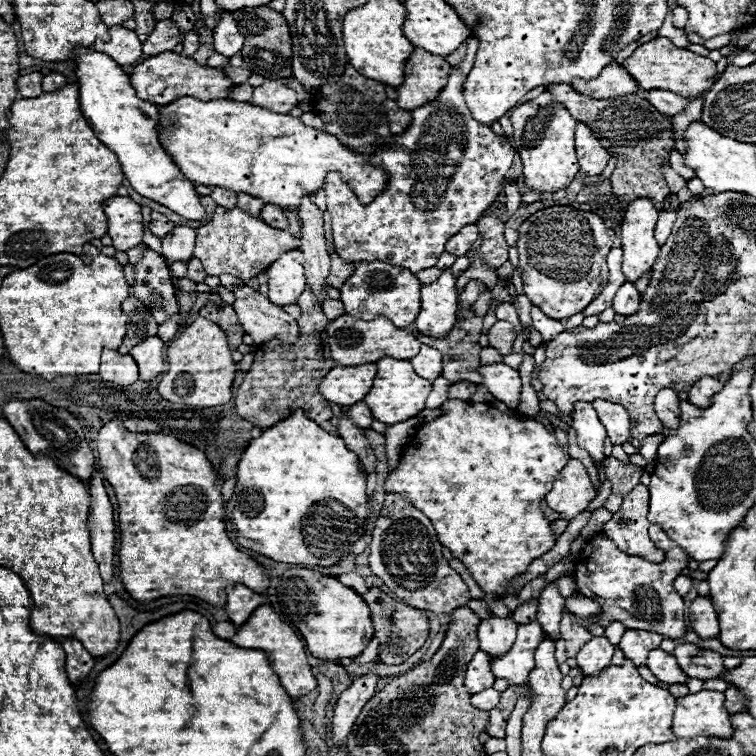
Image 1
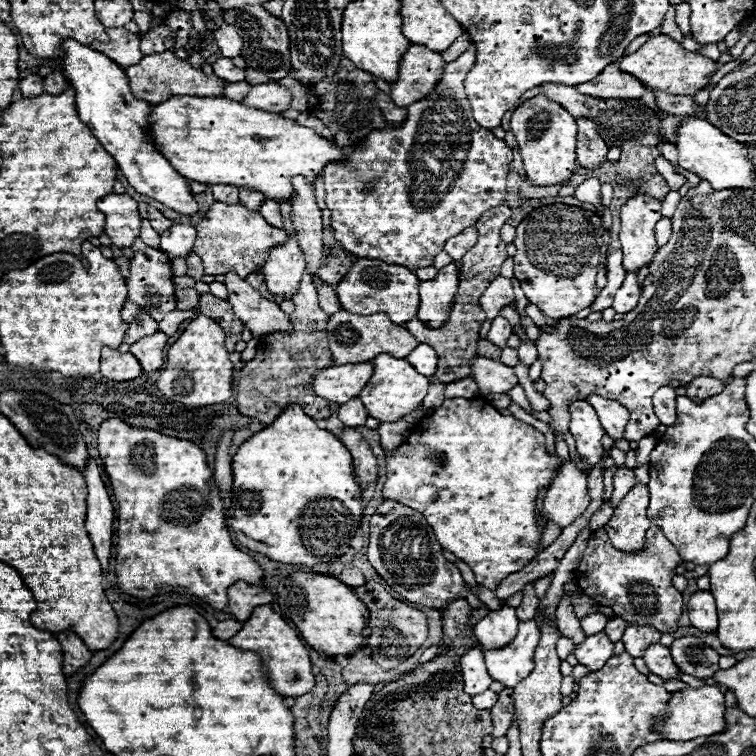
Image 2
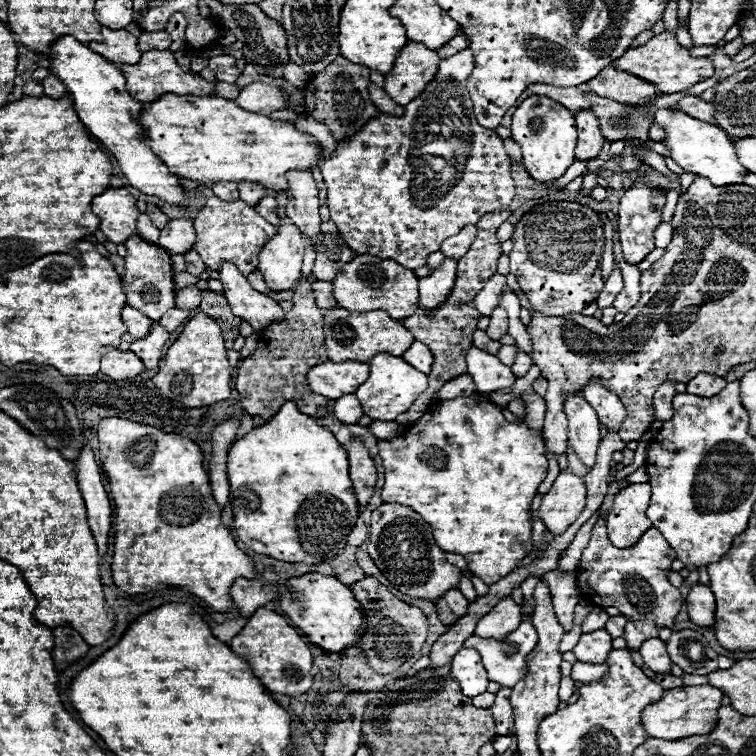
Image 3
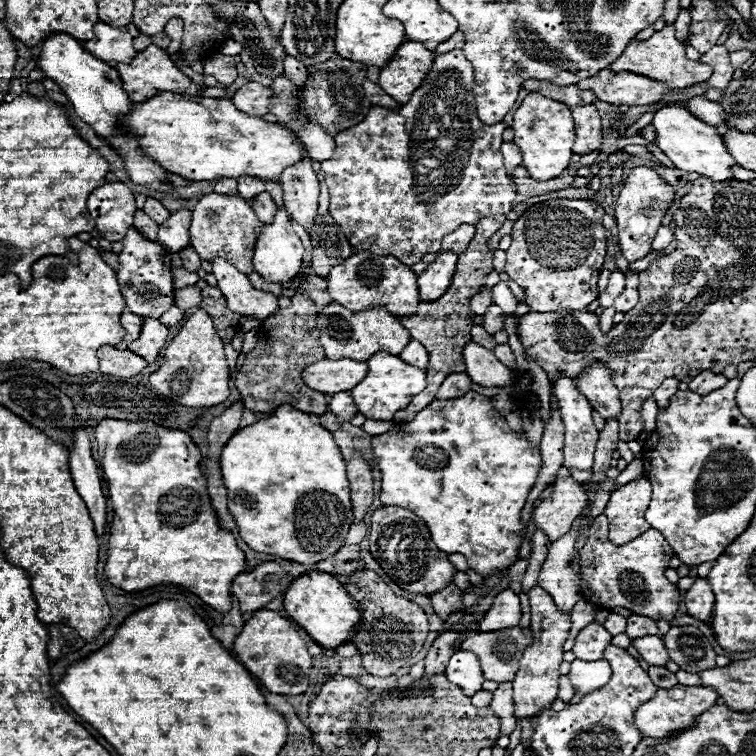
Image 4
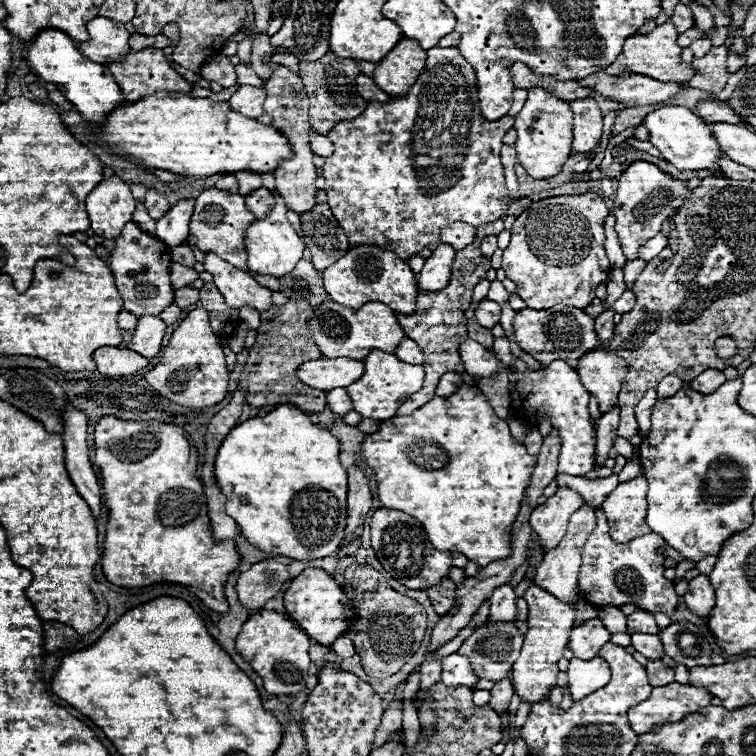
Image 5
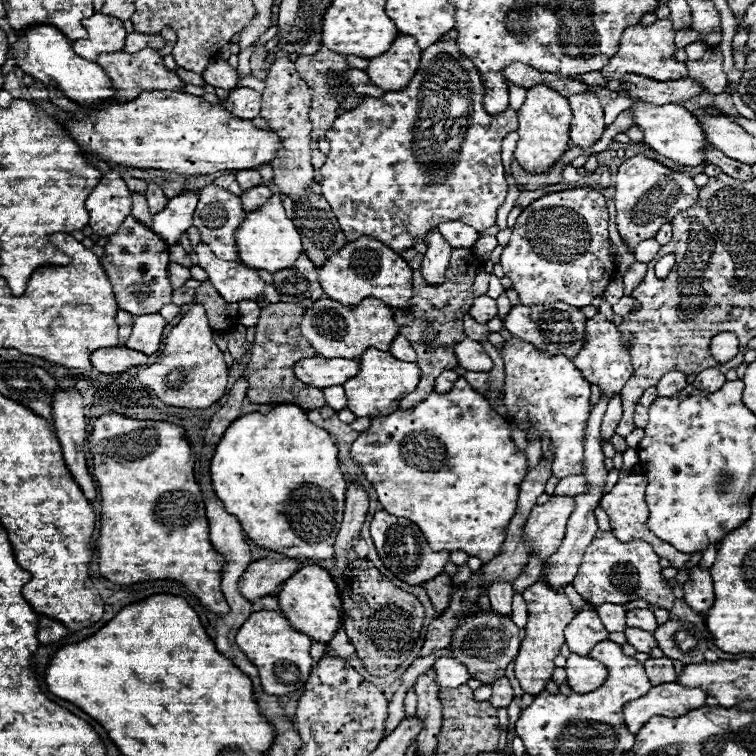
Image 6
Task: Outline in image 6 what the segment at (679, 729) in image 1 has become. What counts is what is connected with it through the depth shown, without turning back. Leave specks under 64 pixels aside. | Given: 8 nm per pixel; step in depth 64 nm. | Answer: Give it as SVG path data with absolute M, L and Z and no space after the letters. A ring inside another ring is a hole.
M676 682L652 686L652 690L640 700L624 706L624 720L632 734L638 734L652 716L680 718L690 710L706 706L708 694L702 688L688 688Z

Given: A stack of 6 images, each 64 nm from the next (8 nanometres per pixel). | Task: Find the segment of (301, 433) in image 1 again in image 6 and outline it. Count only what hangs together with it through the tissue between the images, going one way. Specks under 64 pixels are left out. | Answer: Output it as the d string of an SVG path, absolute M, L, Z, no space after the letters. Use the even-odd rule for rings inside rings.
M276 406L268 414L246 414L230 424L212 458L212 486L226 504L226 512L236 516L246 536L272 552L288 558L330 558L344 514L346 478L338 468L338 446L334 438L312 424L298 406Z

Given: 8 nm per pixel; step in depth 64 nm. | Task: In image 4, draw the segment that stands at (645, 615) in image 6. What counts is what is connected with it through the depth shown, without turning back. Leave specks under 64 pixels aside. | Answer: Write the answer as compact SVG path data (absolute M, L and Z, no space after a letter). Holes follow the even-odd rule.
M630 616L628 618L628 626L626 626L626 634L630 640L636 640L640 636L656 636L658 628L656 622L652 618L644 618L644 616Z

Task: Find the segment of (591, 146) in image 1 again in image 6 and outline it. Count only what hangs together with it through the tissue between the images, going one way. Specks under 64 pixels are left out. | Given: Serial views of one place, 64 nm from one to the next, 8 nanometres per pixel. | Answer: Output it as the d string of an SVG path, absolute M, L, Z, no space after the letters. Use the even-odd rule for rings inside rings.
M586 92L582 96L572 96L570 108L574 112L572 128L570 128L570 140L578 148L592 146L604 132L604 112L598 102L598 96L592 92Z

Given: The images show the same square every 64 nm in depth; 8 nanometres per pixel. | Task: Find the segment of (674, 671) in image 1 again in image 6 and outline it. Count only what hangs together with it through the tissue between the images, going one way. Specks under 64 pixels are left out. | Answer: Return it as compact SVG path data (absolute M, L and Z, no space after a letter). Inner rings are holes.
M626 628L624 634L628 638L628 644L632 644L636 648L636 652L650 654L654 648L658 648L658 642L650 632L644 632L640 628Z

